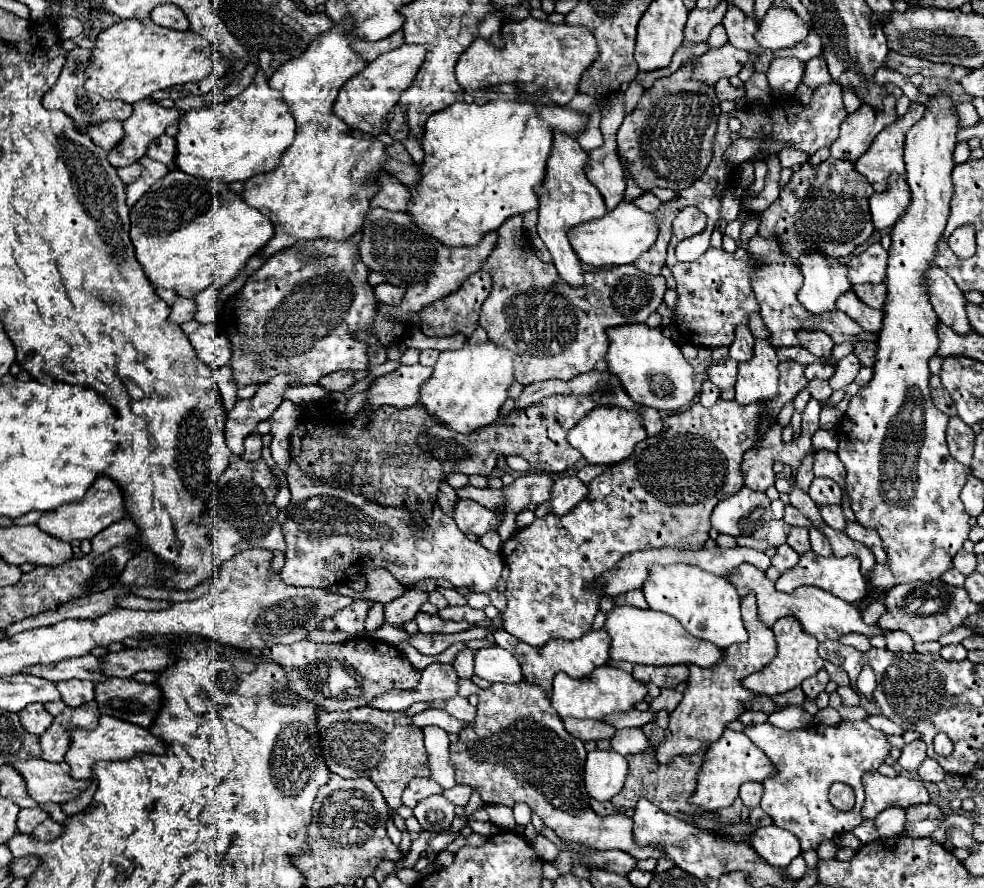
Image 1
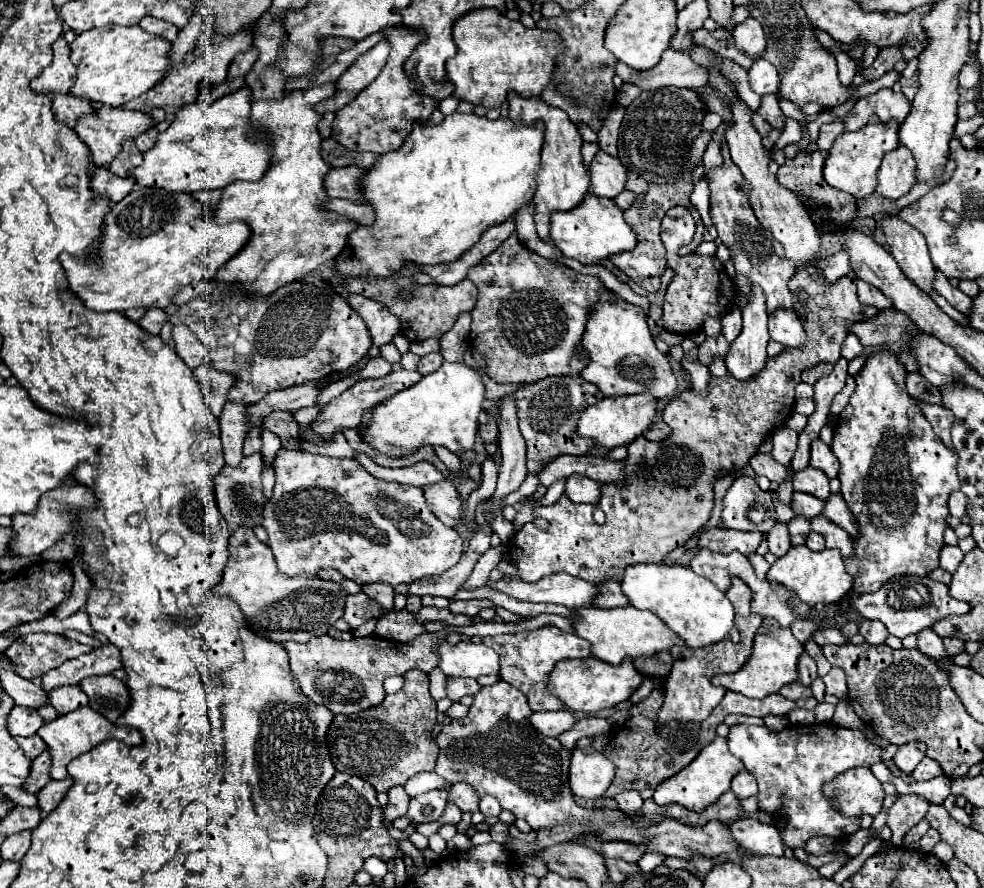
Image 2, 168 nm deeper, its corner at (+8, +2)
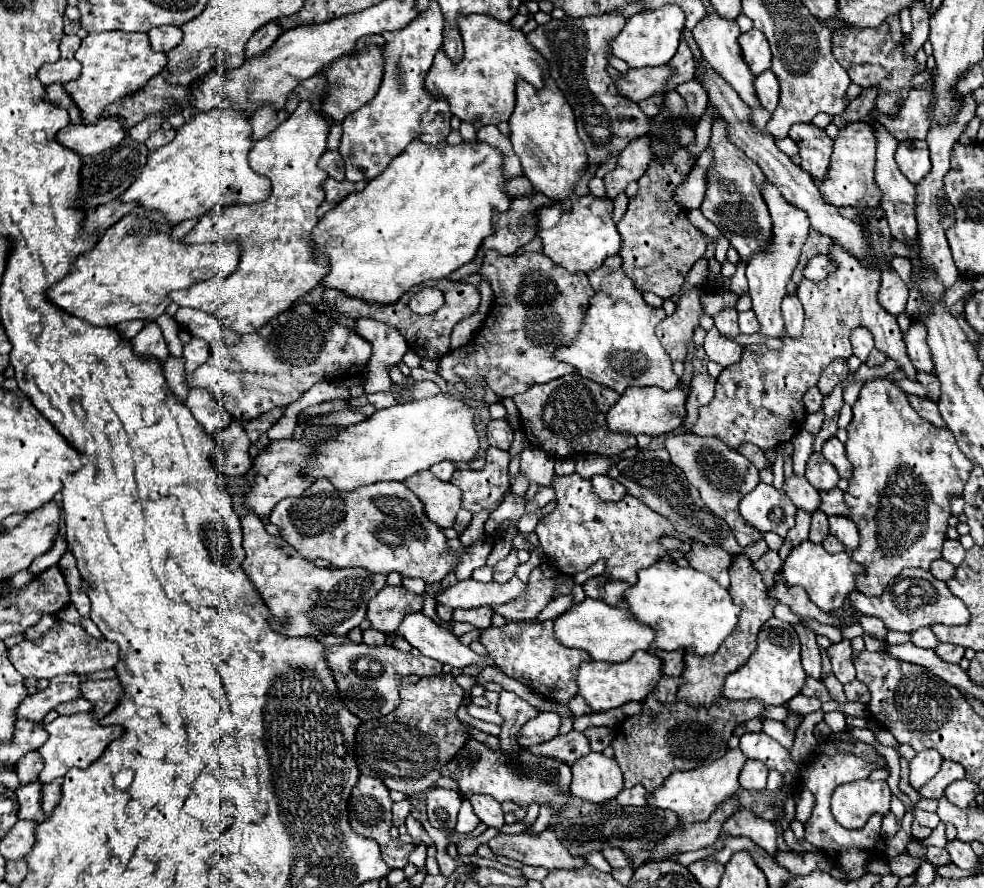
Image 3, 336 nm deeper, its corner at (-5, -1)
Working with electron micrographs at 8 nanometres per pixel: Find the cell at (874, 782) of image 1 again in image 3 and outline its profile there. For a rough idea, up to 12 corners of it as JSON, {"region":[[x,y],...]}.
{"region":[[887,781],[839,785],[831,813],[861,829],[873,813],[889,813]]}

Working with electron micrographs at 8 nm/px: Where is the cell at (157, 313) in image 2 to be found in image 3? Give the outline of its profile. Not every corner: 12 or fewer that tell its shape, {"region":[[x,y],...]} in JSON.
{"region":[[157,323],[143,327],[131,349],[139,357],[157,357],[169,355]]}

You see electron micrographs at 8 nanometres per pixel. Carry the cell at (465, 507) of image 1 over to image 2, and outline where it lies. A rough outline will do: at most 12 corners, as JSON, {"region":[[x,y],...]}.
{"region":[[450,480],[428,486],[432,512],[450,528],[458,526],[462,504]]}

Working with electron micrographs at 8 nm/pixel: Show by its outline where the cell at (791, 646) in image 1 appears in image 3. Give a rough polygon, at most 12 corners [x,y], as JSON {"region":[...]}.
{"region":[[771,617],[725,699],[785,705],[805,671],[795,629]]}

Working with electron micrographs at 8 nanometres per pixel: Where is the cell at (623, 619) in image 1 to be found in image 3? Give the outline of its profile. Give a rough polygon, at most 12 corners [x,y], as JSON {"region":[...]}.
{"region":[[585,599],[553,621],[555,639],[595,661],[649,651],[627,609]]}

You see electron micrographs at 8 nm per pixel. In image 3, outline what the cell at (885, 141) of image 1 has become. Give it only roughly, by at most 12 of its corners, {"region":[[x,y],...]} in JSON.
{"region":[[869,123],[839,129],[827,175],[827,203],[879,205]]}

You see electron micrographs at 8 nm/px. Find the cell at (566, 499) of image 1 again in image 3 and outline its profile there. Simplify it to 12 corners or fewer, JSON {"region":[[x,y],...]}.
{"region":[[609,475],[591,479],[603,501],[619,501],[627,495],[619,481]]}

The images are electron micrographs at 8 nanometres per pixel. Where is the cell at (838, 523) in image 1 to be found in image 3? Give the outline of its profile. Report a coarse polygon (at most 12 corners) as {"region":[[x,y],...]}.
{"region":[[803,475],[785,477],[785,495],[809,513],[819,493]]}

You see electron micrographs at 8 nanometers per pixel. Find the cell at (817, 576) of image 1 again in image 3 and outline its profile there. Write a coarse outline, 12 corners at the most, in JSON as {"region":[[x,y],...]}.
{"region":[[799,543],[783,563],[825,613],[855,589],[859,565],[845,551]]}

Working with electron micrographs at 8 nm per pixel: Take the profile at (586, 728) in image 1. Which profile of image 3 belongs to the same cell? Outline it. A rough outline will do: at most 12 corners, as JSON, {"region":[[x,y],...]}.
{"region":[[539,713],[517,733],[521,747],[553,739],[559,733],[557,713]]}

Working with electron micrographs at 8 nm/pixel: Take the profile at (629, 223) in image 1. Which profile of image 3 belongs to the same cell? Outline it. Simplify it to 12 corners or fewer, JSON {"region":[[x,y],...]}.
{"region":[[613,201],[535,211],[543,253],[589,273],[621,249]]}

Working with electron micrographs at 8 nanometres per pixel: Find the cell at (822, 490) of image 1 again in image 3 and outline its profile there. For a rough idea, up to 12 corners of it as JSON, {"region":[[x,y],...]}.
{"region":[[813,453],[807,461],[805,477],[819,491],[837,485],[837,469]]}

